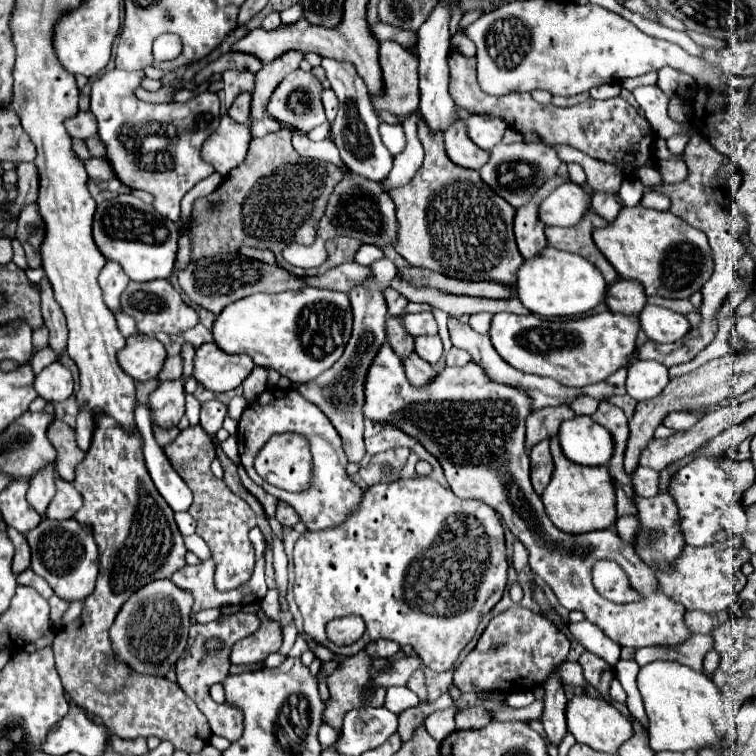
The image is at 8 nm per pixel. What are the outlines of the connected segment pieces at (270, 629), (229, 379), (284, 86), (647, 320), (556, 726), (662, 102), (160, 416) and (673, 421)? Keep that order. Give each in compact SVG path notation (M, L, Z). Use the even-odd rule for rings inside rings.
M260 611L258 615L262 615L262 619L264 619L262 627L254 635L238 641L232 647L230 663L234 663L234 665L262 663L270 653L276 653L278 647L282 645L282 631L280 631L280 627L272 619L268 619L264 615L264 611Z
M204 343L196 349L194 377L214 393L236 389L252 369L254 363L248 355L224 353L216 343Z
M298 69L286 75L276 87L268 103L268 115L278 121L286 121L300 131L312 131L326 121L320 101L322 89L324 87L312 73Z
M658 305L644 307L640 313L640 325L648 339L656 343L674 343L690 331L690 323L684 315Z
M558 669L550 675L550 679L544 683L544 715L542 715L542 723L544 723L544 731L548 735L548 741L554 745L560 745L562 737L566 735L568 727L566 727L566 695L564 695L564 687L560 683L558 677Z
M650 85L650 87L638 87L632 91L640 109L644 111L646 119L650 121L650 125L654 127L658 137L672 137L674 133L686 131L684 123L676 123L668 117L668 97L658 89L658 85Z
M184 379L160 383L156 391L152 391L148 397L152 423L156 423L162 429L176 427L184 415L184 395Z
M680 411L680 413L670 413L670 415L666 415L664 421L662 421L662 425L664 425L664 427L670 427L670 429L674 429L674 431L686 431L686 429L690 429L696 421L698 421L696 415L690 415L690 413Z

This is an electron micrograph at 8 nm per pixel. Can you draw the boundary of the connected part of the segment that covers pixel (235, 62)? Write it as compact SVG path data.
M228 51L224 55L220 55L216 61L208 63L196 77L196 83L204 83L210 75L214 73L224 73L228 69L236 69L236 71L250 71L256 73L262 69L262 61L250 53L240 53L240 51Z

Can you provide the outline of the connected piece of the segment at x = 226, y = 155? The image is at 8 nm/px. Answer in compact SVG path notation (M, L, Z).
M228 115L221 118L218 129L202 145L202 159L220 175L228 175L246 157L246 147L252 135L246 125L236 123Z

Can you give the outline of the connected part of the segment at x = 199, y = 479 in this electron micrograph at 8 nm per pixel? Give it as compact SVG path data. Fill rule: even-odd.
M200 425L188 427L178 435L174 443L164 447L164 453L170 457L170 463L176 469L176 473L186 481L186 485L194 493L194 501L188 513L196 521L196 533L208 543L212 551L212 559L216 563L216 588L219 591L227 591L246 583L254 569L254 547L248 539L248 531L256 527L256 513L244 499L234 495L224 481L212 475L210 463L214 461L216 453L210 435Z

